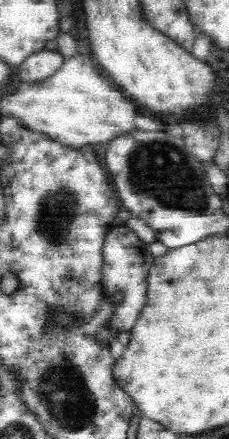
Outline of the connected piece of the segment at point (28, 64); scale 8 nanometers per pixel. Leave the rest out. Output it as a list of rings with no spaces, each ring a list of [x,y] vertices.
[[[41,50],[31,54],[17,68],[16,80],[23,80],[25,83],[37,83],[50,78],[63,63],[62,55],[57,52]]]

